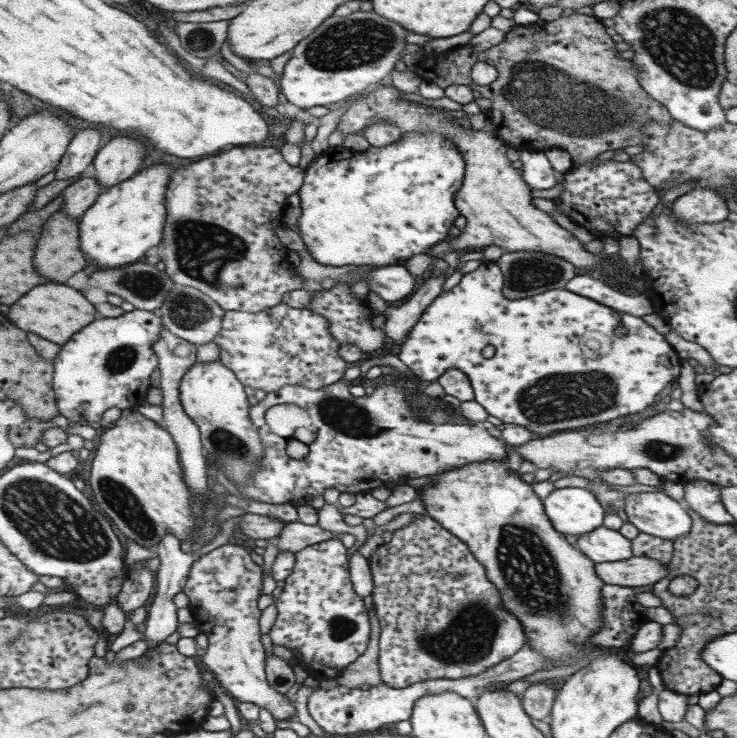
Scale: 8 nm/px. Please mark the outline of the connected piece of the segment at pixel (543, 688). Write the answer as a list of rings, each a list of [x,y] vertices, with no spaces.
[[[548,681],[532,683],[524,692],[522,708],[532,721],[544,720],[551,714],[556,695],[557,690]]]

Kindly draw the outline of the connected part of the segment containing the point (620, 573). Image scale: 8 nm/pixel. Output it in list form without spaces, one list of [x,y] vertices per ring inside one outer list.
[[[632,556],[626,560],[595,563],[594,570],[604,584],[624,587],[656,584],[668,574],[668,563]]]

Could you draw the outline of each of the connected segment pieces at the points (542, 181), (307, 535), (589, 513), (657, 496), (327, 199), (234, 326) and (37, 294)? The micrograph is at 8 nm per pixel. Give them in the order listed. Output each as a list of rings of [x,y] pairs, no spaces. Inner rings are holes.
[[[521,151],[522,177],[533,190],[548,190],[558,183],[558,174],[544,152]]]
[[[298,520],[286,524],[284,527],[285,530],[281,531],[275,541],[280,551],[297,553],[303,548],[312,546],[312,544],[342,538],[338,532],[330,532],[330,530],[324,530],[318,524],[308,525]]]
[[[588,488],[554,489],[544,500],[544,510],[553,528],[564,537],[587,534],[602,526],[606,514]]]
[[[662,491],[622,494],[628,522],[642,533],[672,542],[686,536],[692,517],[680,501]]]
[[[404,132],[402,138],[390,146],[370,146],[362,152],[354,152],[342,146],[328,147],[326,152],[317,156],[306,168],[305,177],[302,186],[298,189],[298,195],[301,201],[302,214],[298,219],[297,225],[300,229],[300,235],[304,241],[305,248],[308,248],[310,256],[324,266],[346,266],[346,264],[355,264],[357,266],[369,267],[384,265],[394,265],[403,263],[406,259],[424,253],[426,248],[430,248],[435,244],[444,241],[449,235],[449,230],[454,225],[454,221],[461,215],[458,212],[454,198],[461,188],[466,166],[464,166],[464,158],[458,150],[458,146],[452,142],[452,138],[444,138],[440,134],[424,134],[424,132]]]
[[[280,302],[276,306],[258,311],[258,313],[225,311],[224,317],[222,317],[222,327],[213,342],[216,342],[220,348],[219,361],[233,370],[244,386],[264,390],[268,395],[280,390],[282,386],[290,384],[302,384],[310,390],[320,390],[322,386],[330,386],[334,382],[344,380],[347,362],[340,358],[340,354],[338,354],[340,344],[331,336],[330,322],[322,314],[316,314],[307,308],[292,308],[284,302]]]
[[[44,283],[32,288],[12,304],[7,313],[12,324],[24,331],[34,332],[54,344],[63,345],[73,334],[96,319],[96,307],[82,292],[64,283]]]

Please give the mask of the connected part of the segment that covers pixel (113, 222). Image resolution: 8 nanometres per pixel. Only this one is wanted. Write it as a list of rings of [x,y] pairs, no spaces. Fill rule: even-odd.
[[[154,164],[134,176],[103,190],[93,206],[79,218],[80,250],[96,268],[114,268],[136,263],[154,252],[163,237],[167,214],[165,193],[174,168]]]

